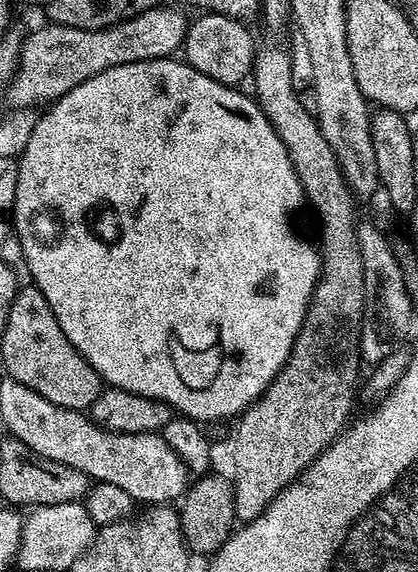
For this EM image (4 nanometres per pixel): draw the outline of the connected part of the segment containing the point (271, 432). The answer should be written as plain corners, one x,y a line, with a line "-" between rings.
278,43
257,44
252,72
252,95
258,100
260,110
268,117
272,129
276,129
280,141
284,141
288,157
292,157
292,165
296,169
296,177
300,177
305,202
318,218
316,246
318,254
322,257
322,272
310,298
300,333
280,373
276,373
276,377
268,385
268,389
264,389
262,396
237,416
238,428
235,429
234,435
228,436
223,443
214,441
210,445
211,468
224,476
234,490
234,517
239,524
250,523
256,517
260,517
260,513
268,509
271,501
289,483
295,483
322,456
322,452
351,422
355,414
354,398
359,398
360,395
358,334
364,313
364,261
360,258
358,229
356,218
354,219
356,199
346,183
346,178
342,176
336,153
332,153
332,145
328,145
328,141
324,141
324,133
320,133
315,112
298,100
301,99
300,92
292,85
290,54
285,46
282,48

